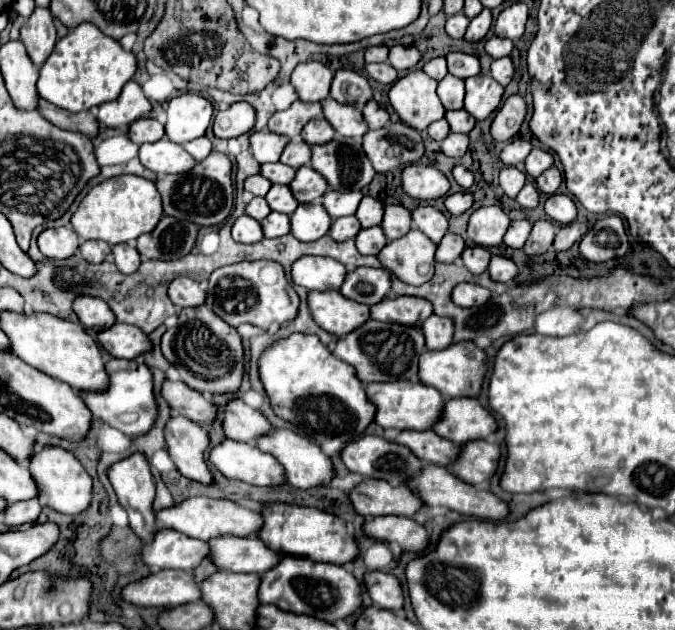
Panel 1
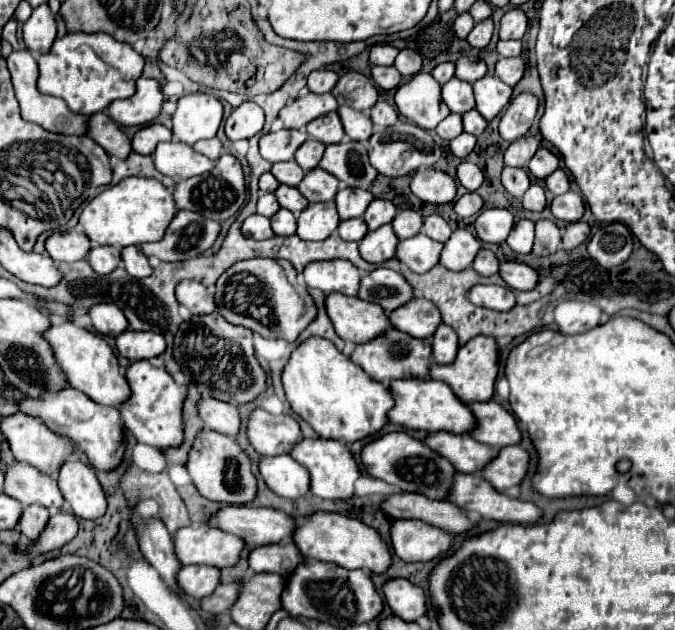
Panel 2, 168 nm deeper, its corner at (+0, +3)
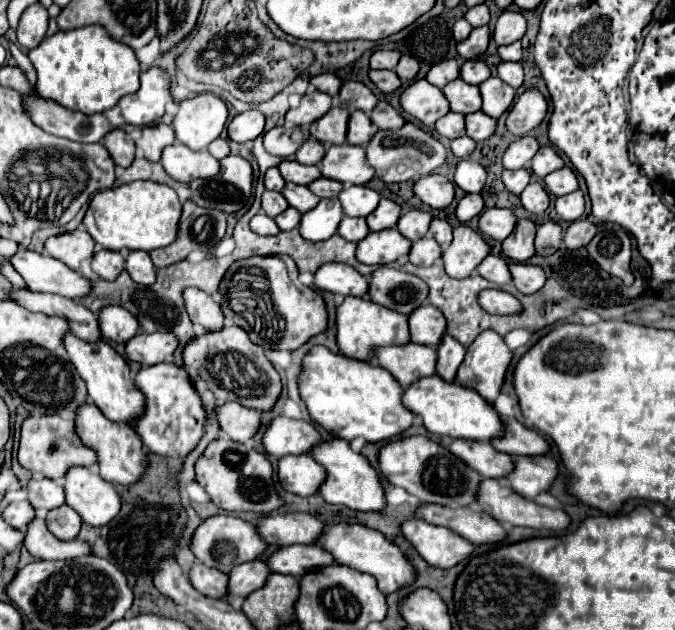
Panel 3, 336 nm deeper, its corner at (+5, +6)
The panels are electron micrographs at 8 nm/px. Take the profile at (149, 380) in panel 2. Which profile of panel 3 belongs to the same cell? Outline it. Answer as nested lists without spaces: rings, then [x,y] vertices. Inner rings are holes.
[[[154,364],[138,372],[136,386],[146,396],[146,412],[134,422],[134,430],[142,438],[144,446],[158,456],[186,458],[200,442],[206,428],[204,402],[188,372],[176,364]]]

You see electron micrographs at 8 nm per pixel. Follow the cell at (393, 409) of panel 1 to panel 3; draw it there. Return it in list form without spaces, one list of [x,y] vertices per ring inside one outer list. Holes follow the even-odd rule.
[[[438,374],[430,378],[422,378],[414,382],[412,386],[408,386],[402,400],[414,414],[422,416],[426,430],[438,436],[490,442],[498,436],[502,438],[506,430],[496,408],[490,402],[486,402],[478,392],[474,392],[472,388],[464,388],[460,384],[454,384],[454,382],[446,382]]]

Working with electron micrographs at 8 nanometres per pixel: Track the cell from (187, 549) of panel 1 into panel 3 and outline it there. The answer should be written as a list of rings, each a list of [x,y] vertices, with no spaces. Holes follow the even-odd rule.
[[[224,514],[204,520],[192,538],[192,552],[196,554],[196,558],[206,566],[218,566],[222,572],[230,572],[234,566],[262,556],[268,546],[270,544],[260,536],[258,528],[252,522]]]

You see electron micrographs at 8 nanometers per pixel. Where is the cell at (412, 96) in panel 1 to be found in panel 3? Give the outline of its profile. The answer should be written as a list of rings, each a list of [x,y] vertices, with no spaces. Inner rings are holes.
[[[424,78],[416,80],[402,92],[400,104],[408,114],[418,118],[426,126],[436,124],[436,120],[442,118],[444,114],[448,114],[448,110],[450,110],[448,100],[442,94],[442,90],[430,86],[428,80],[424,80]]]

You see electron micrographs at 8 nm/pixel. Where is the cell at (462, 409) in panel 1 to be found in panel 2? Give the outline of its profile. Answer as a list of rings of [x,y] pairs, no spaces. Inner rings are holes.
[[[475,401],[469,405],[469,409],[477,421],[475,429],[469,433],[473,439],[485,445],[493,445],[495,449],[519,443],[521,433],[513,415],[507,409],[503,409],[497,401]]]

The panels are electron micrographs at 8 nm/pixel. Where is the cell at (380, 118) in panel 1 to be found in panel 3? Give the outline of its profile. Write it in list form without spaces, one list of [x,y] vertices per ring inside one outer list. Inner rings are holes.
[[[380,100],[378,106],[374,108],[374,112],[370,114],[372,122],[380,128],[380,130],[394,130],[394,128],[402,128],[406,124],[406,120],[402,118],[400,112],[396,112],[386,100]]]

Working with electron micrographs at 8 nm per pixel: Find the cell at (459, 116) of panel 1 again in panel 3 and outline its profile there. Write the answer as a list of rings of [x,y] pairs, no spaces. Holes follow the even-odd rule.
[[[474,112],[466,116],[466,134],[474,142],[482,142],[482,140],[488,140],[496,132],[496,124],[498,120],[486,116],[484,112]]]

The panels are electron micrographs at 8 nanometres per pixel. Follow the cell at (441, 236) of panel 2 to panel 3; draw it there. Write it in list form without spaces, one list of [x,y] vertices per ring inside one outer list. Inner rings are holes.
[[[434,218],[434,220],[432,220],[432,226],[430,226],[430,234],[434,236],[434,240],[436,240],[442,248],[452,242],[452,226],[450,226],[446,220]]]

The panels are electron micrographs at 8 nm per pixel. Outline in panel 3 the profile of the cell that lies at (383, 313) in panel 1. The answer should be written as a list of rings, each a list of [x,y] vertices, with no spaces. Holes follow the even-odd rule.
[[[426,304],[410,314],[412,342],[436,348],[438,344],[442,344],[444,334],[446,334],[446,318],[438,308]]]

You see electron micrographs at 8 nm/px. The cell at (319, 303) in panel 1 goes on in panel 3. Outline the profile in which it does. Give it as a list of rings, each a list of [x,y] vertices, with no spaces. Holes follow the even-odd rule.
[[[348,296],[336,312],[336,328],[338,328],[338,346],[340,352],[354,360],[370,360],[374,348],[378,346],[406,346],[410,342],[410,328],[408,328],[408,316],[394,312],[390,308],[382,308],[380,304],[374,304],[372,300],[354,298]]]

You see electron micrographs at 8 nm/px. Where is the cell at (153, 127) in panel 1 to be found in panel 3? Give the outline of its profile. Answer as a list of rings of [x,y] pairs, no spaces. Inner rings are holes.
[[[156,124],[156,126],[148,126],[142,130],[142,138],[136,142],[138,150],[144,154],[146,160],[150,162],[160,162],[162,158],[162,150],[166,146],[170,146],[174,142],[174,130],[172,126],[166,124]]]

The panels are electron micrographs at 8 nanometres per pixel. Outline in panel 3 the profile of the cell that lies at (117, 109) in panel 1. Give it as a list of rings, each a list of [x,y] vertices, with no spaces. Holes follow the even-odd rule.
[[[150,68],[148,72],[140,74],[140,90],[134,94],[124,96],[118,106],[122,110],[122,116],[128,124],[146,126],[160,122],[164,108],[168,102],[172,102],[170,94],[170,74],[162,68]]]

